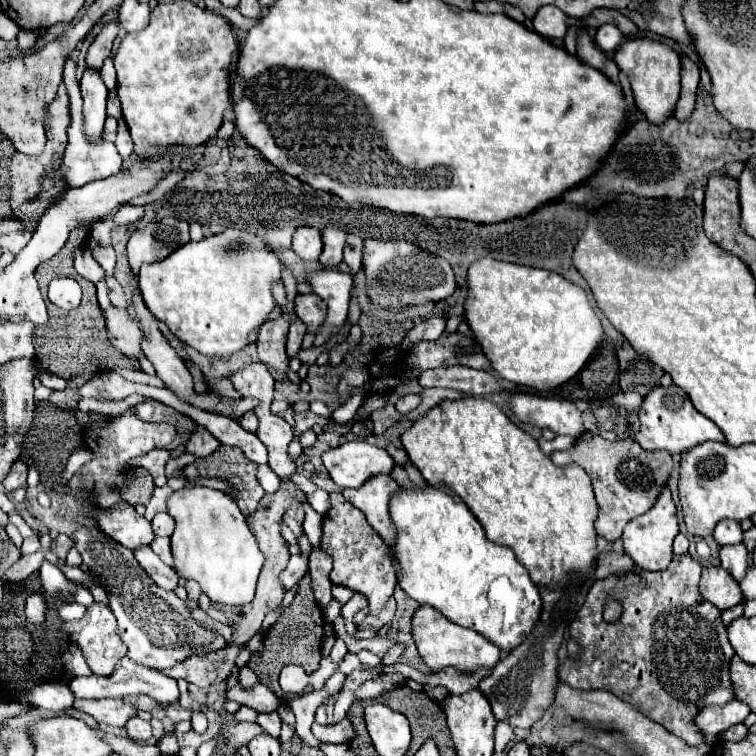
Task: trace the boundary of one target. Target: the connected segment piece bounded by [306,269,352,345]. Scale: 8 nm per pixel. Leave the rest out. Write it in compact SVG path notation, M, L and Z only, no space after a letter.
M320 269L310 271L306 283L312 291L328 303L328 317L324 333L316 335L314 345L324 345L330 339L330 329L344 325L348 319L348 303L350 303L350 287L352 277L348 273L340 273L338 269Z

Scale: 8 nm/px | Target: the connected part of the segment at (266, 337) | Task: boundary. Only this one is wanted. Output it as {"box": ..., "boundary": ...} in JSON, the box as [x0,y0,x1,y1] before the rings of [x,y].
{"box":[258,315,290,371],"boundary":[[[280,315],[276,321],[266,321],[258,335],[258,357],[268,367],[276,371],[288,369],[288,355],[286,355],[286,335],[290,327],[290,317]]]}

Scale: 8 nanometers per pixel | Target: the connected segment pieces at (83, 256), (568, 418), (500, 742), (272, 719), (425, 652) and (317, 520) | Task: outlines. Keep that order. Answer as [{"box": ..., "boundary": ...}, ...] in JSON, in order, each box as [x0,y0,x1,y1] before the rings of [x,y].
[{"box":[74,247,104,285],"boundary":[[[87,247],[76,252],[74,256],[74,267],[84,279],[92,281],[94,285],[104,277],[104,269],[92,259],[91,251]]]},{"box":[508,393,584,439],"boundary":[[[512,393],[508,405],[520,421],[540,429],[552,429],[556,435],[570,435],[578,439],[584,433],[584,425],[580,421],[582,413],[570,401]]]},{"box":[496,721,514,753],"boundary":[[[500,721],[496,727],[496,753],[502,753],[510,739],[514,739],[514,731],[508,727],[508,723]]]},{"box":[256,711,280,737],"boundary":[[[272,711],[272,713],[258,713],[258,717],[256,717],[256,723],[262,727],[262,729],[266,729],[266,733],[268,735],[272,735],[272,737],[280,737],[280,717],[278,717],[278,713],[276,711]]]},{"box":[412,605,500,673],"boundary":[[[420,605],[412,617],[414,643],[418,647],[420,657],[432,671],[442,671],[448,665],[458,667],[460,671],[466,671],[466,673],[472,673],[480,667],[490,667],[490,669],[496,667],[496,663],[500,661],[500,649],[494,643],[490,643],[480,633],[466,629],[466,627],[458,627],[456,623],[448,621],[446,617],[438,617],[438,615],[440,613],[434,607]]]},{"box":[302,501,323,548],"boundary":[[[304,501],[302,506],[305,510],[305,519],[302,525],[304,529],[303,531],[310,544],[314,547],[320,548],[323,516],[318,513],[314,513],[314,510],[307,501]]]}]

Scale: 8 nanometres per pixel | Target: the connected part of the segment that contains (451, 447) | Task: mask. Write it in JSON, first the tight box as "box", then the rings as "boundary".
{"box":[402,397,598,589],"boundary":[[[482,397],[444,401],[402,435],[402,445],[426,483],[446,483],[480,519],[490,541],[514,549],[518,561],[528,569],[530,579],[538,587],[560,589],[568,585],[568,577],[578,577],[580,581],[590,577],[598,555],[598,533],[594,529],[598,505],[588,473],[580,465],[556,467],[548,455],[540,451],[536,439],[516,427],[496,403]]]}

